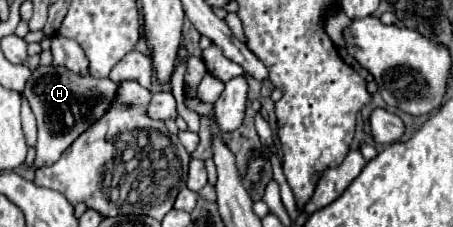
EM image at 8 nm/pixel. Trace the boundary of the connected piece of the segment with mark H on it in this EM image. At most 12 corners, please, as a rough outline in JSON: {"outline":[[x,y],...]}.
{"outline":[[64,65],[32,69],[34,167],[110,109],[118,83]]}

